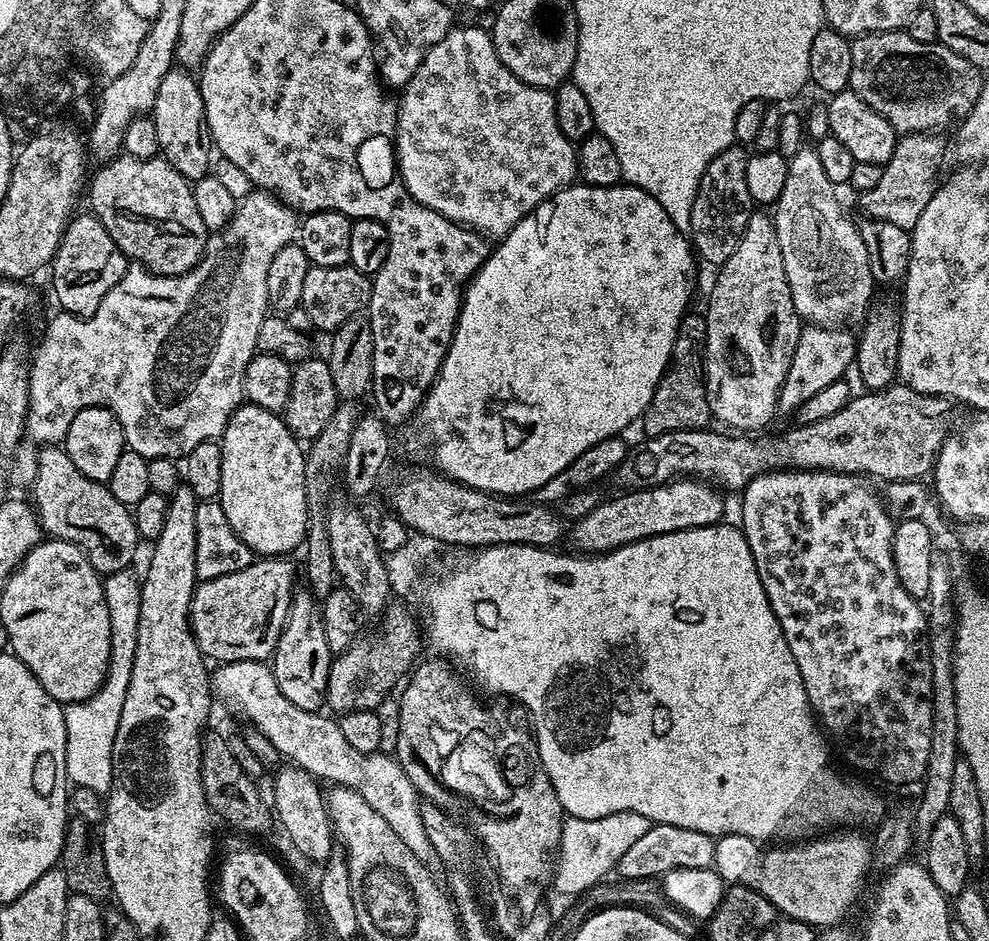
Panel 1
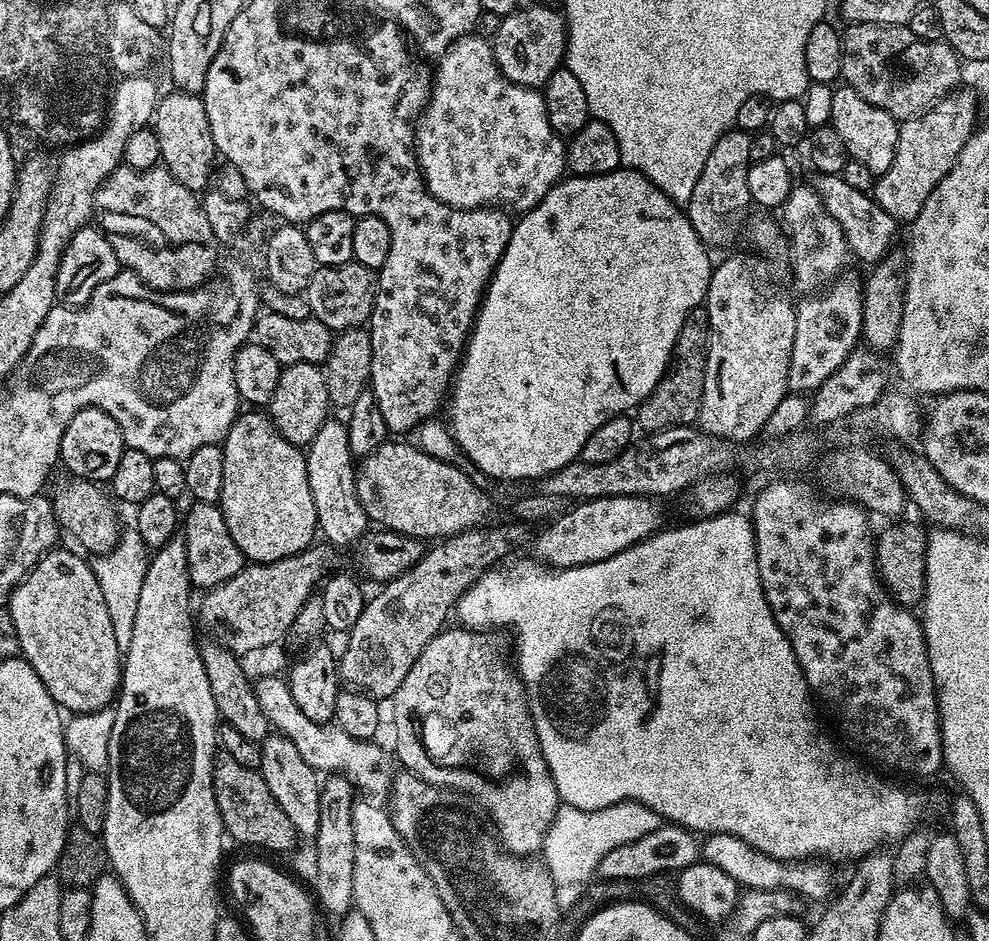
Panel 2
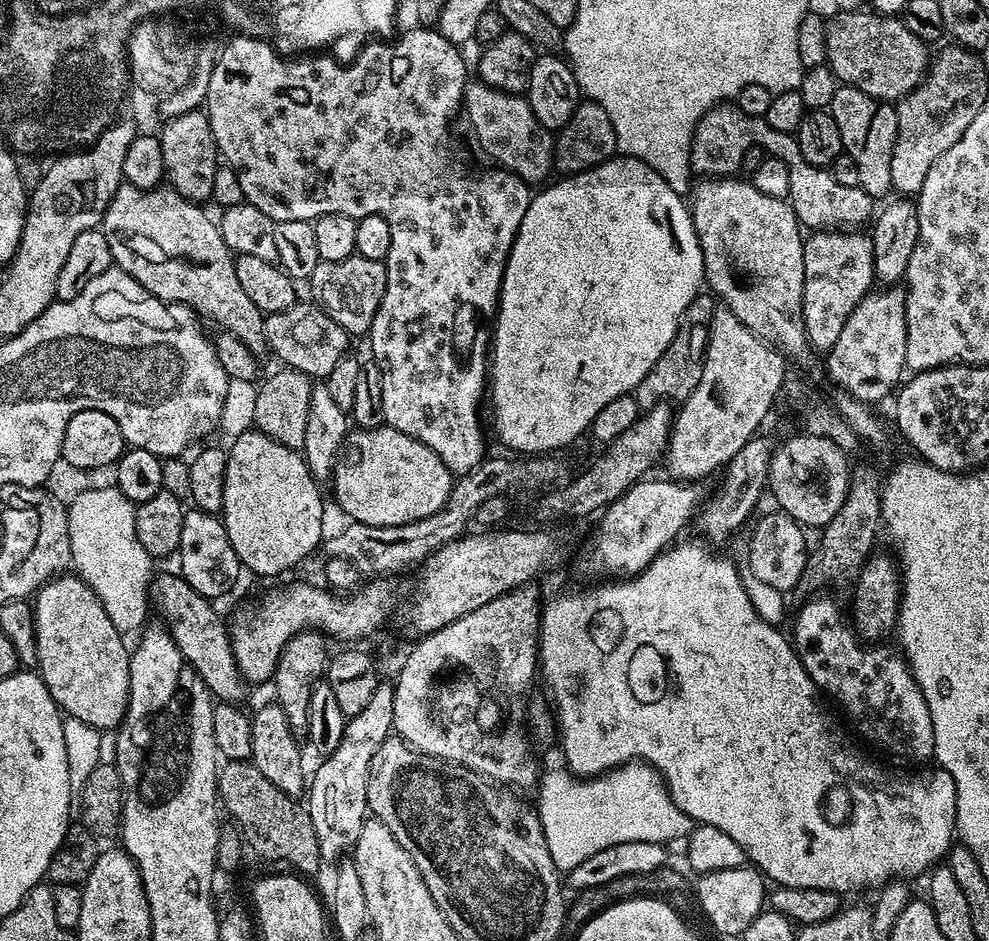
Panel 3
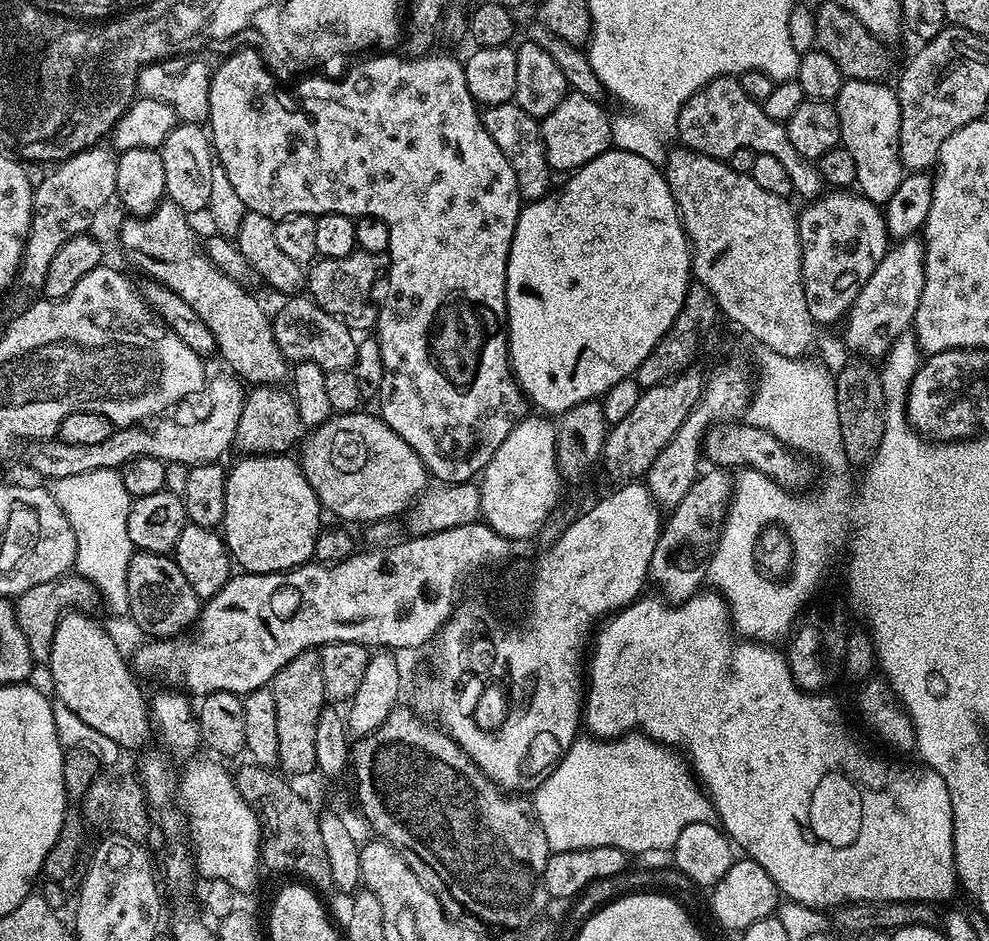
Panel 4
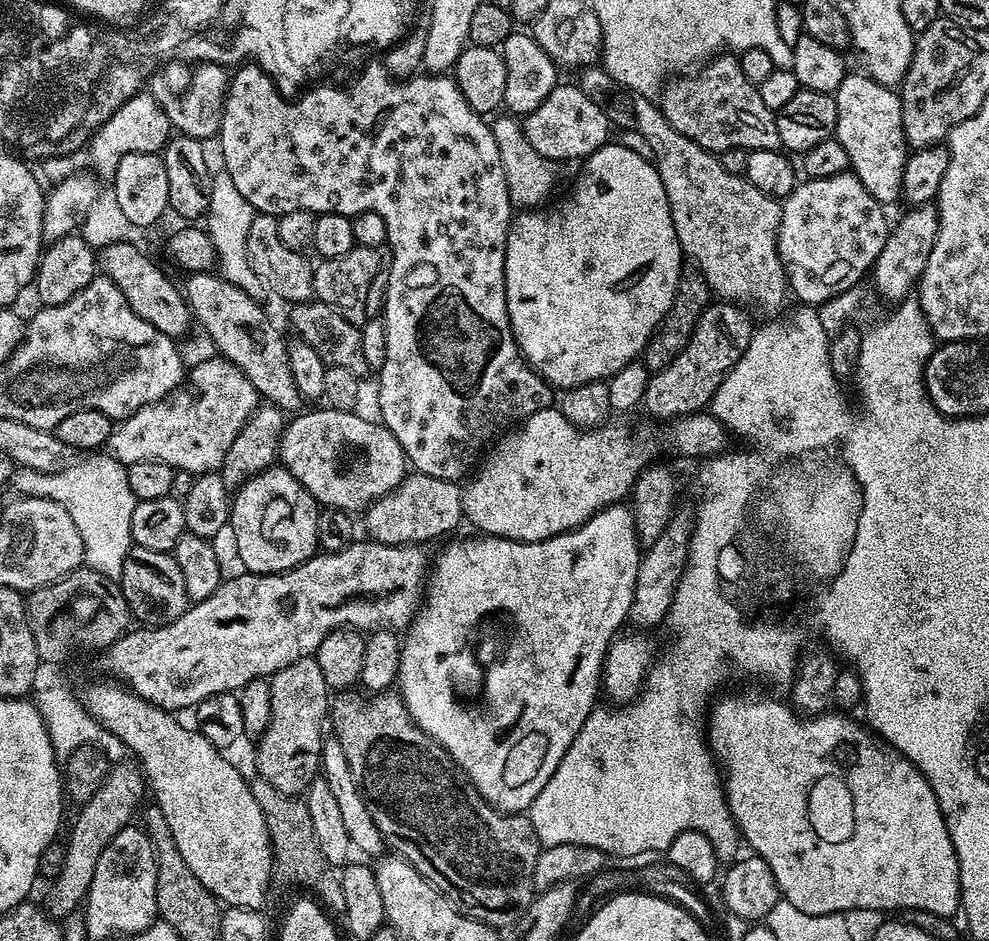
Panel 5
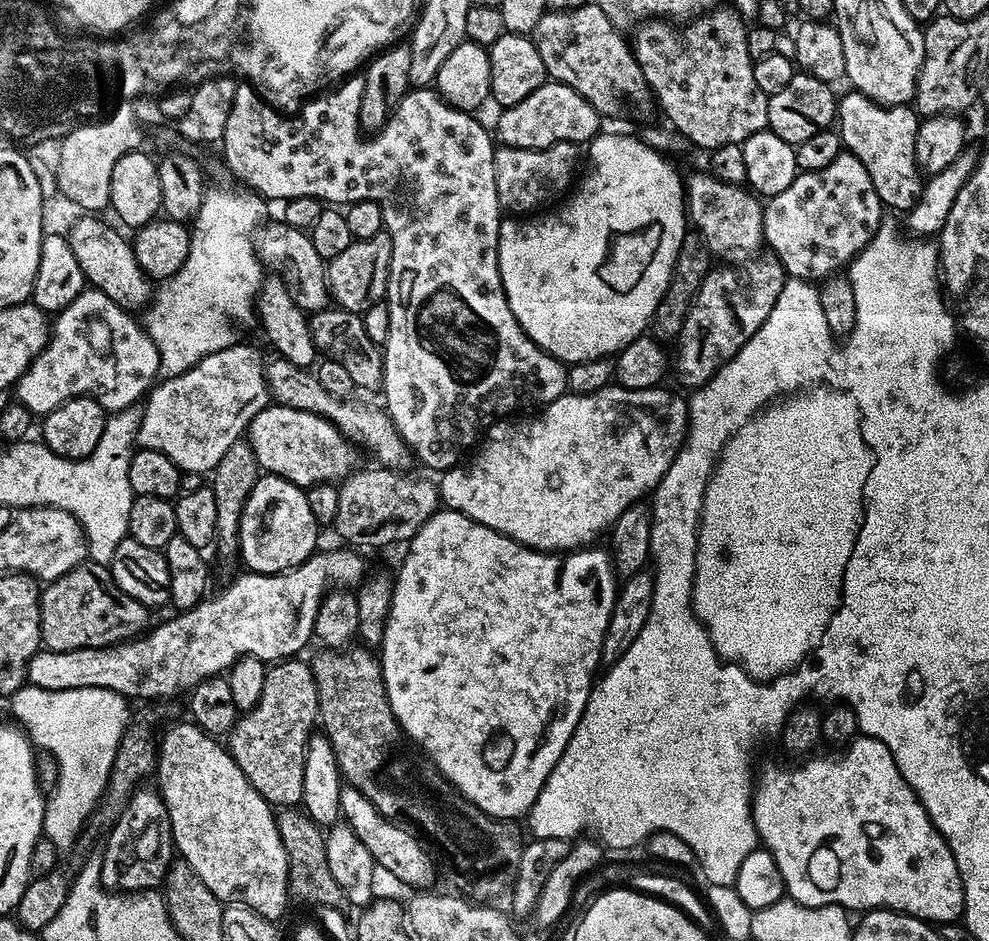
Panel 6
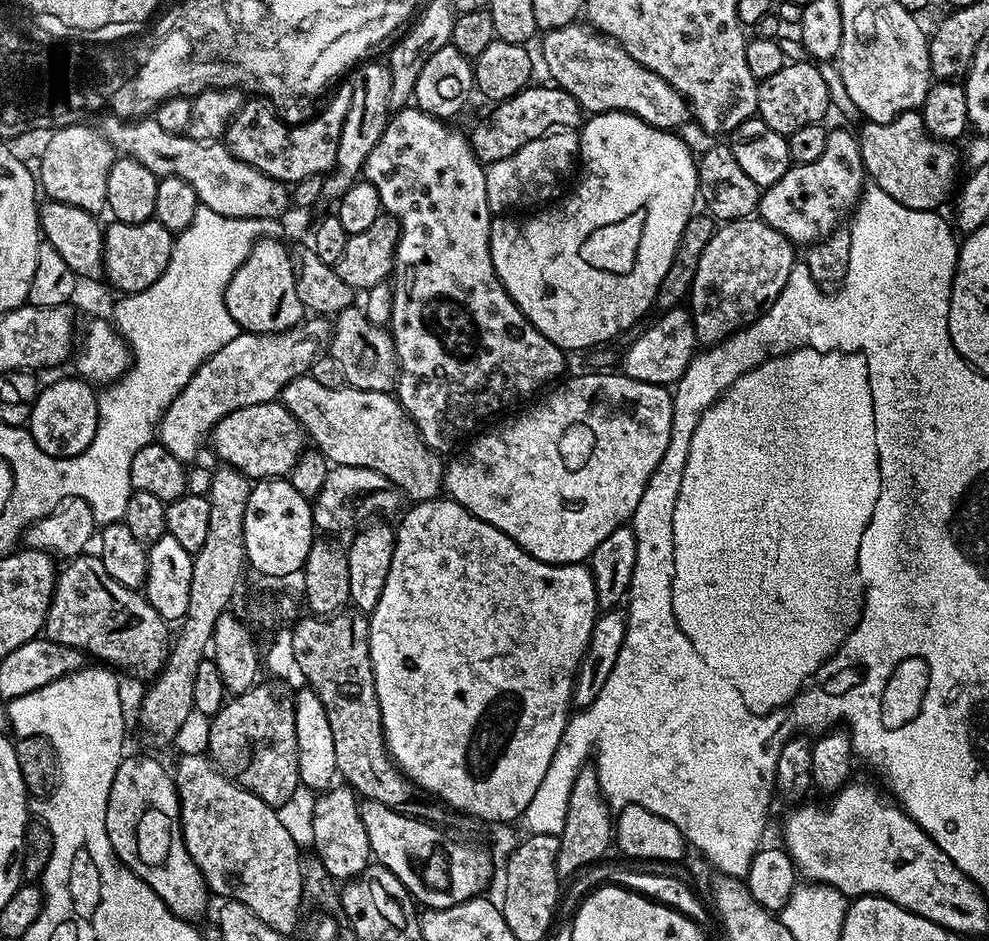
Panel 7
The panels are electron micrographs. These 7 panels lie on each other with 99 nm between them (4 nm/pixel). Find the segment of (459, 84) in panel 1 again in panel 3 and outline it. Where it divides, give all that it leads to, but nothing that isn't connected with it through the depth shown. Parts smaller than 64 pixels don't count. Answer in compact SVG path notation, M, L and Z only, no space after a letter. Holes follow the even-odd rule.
M472 82L464 89L462 112L465 117L468 115L468 124L481 150L492 159L489 161L513 172L529 186L549 179L548 171L554 168L554 136L542 126L542 122L538 122L538 118L534 118L534 110L530 110L523 95Z

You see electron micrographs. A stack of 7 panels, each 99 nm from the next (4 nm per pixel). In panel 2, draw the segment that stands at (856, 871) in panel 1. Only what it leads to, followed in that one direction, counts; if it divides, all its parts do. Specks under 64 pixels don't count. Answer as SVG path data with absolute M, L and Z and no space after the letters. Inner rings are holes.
M714 832L707 837L708 840L702 844L703 863L710 866L718 866L741 889L758 890L782 890L792 891L808 902L820 900L824 896L824 883L828 880L829 865L824 862L789 862L786 860L775 860L766 854L759 852L754 846L742 842L742 838L731 836L725 832Z

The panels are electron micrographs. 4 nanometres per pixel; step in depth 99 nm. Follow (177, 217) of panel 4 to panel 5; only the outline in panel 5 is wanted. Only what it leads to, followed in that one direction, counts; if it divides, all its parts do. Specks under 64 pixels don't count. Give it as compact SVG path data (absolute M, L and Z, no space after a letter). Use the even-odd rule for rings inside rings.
M211 271L194 272L187 279L182 284L184 298L195 323L204 327L201 329L214 342L217 353L240 368L260 398L284 409L285 413L295 413L301 407L302 397L290 370L288 344L264 313L263 306L259 304L261 301Z

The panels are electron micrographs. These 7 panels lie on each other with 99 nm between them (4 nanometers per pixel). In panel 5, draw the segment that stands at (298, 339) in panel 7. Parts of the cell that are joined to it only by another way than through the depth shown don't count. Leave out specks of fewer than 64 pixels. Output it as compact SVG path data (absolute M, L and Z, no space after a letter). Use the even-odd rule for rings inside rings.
M221 356L191 367L184 385L154 403L132 412L112 429L112 437L106 445L115 460L127 466L143 460L164 461L175 471L190 472L194 476L203 472L217 471L225 460L226 452L234 442L238 431L248 421L259 405L260 397L254 386L245 378L236 364Z

